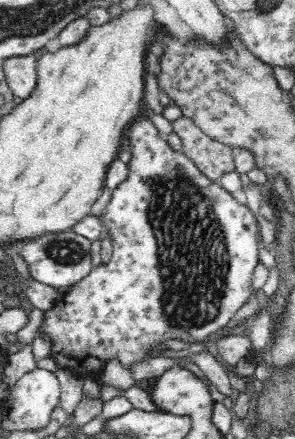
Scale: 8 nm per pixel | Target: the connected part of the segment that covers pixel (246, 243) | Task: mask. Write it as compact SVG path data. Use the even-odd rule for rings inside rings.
M145 114L136 118L135 124L130 127L128 136L131 148L131 158L127 164L128 177L120 183L120 186L117 186L116 191L112 192L112 198L107 203L105 214L99 217L106 224L111 236L112 256L107 263L93 267L88 276L71 285L70 290L66 290L66 294L62 296L62 300L58 299L50 310L43 312L43 322L37 328L37 334L50 345L49 356L56 362L57 368L78 374L78 376L98 374L104 370L104 366L108 362L114 362L114 360L127 371L132 370L136 364L148 362L150 358L157 356L160 348L164 344L168 344L170 340L180 340L187 346L194 344L194 342L202 342L210 334L224 328L232 316L238 312L238 309L248 302L248 298L253 293L252 274L254 274L259 262L258 240L256 239L259 225L250 209L236 201L229 192L222 188L219 182L208 180L196 168L196 165L188 160L185 154L172 149Z

